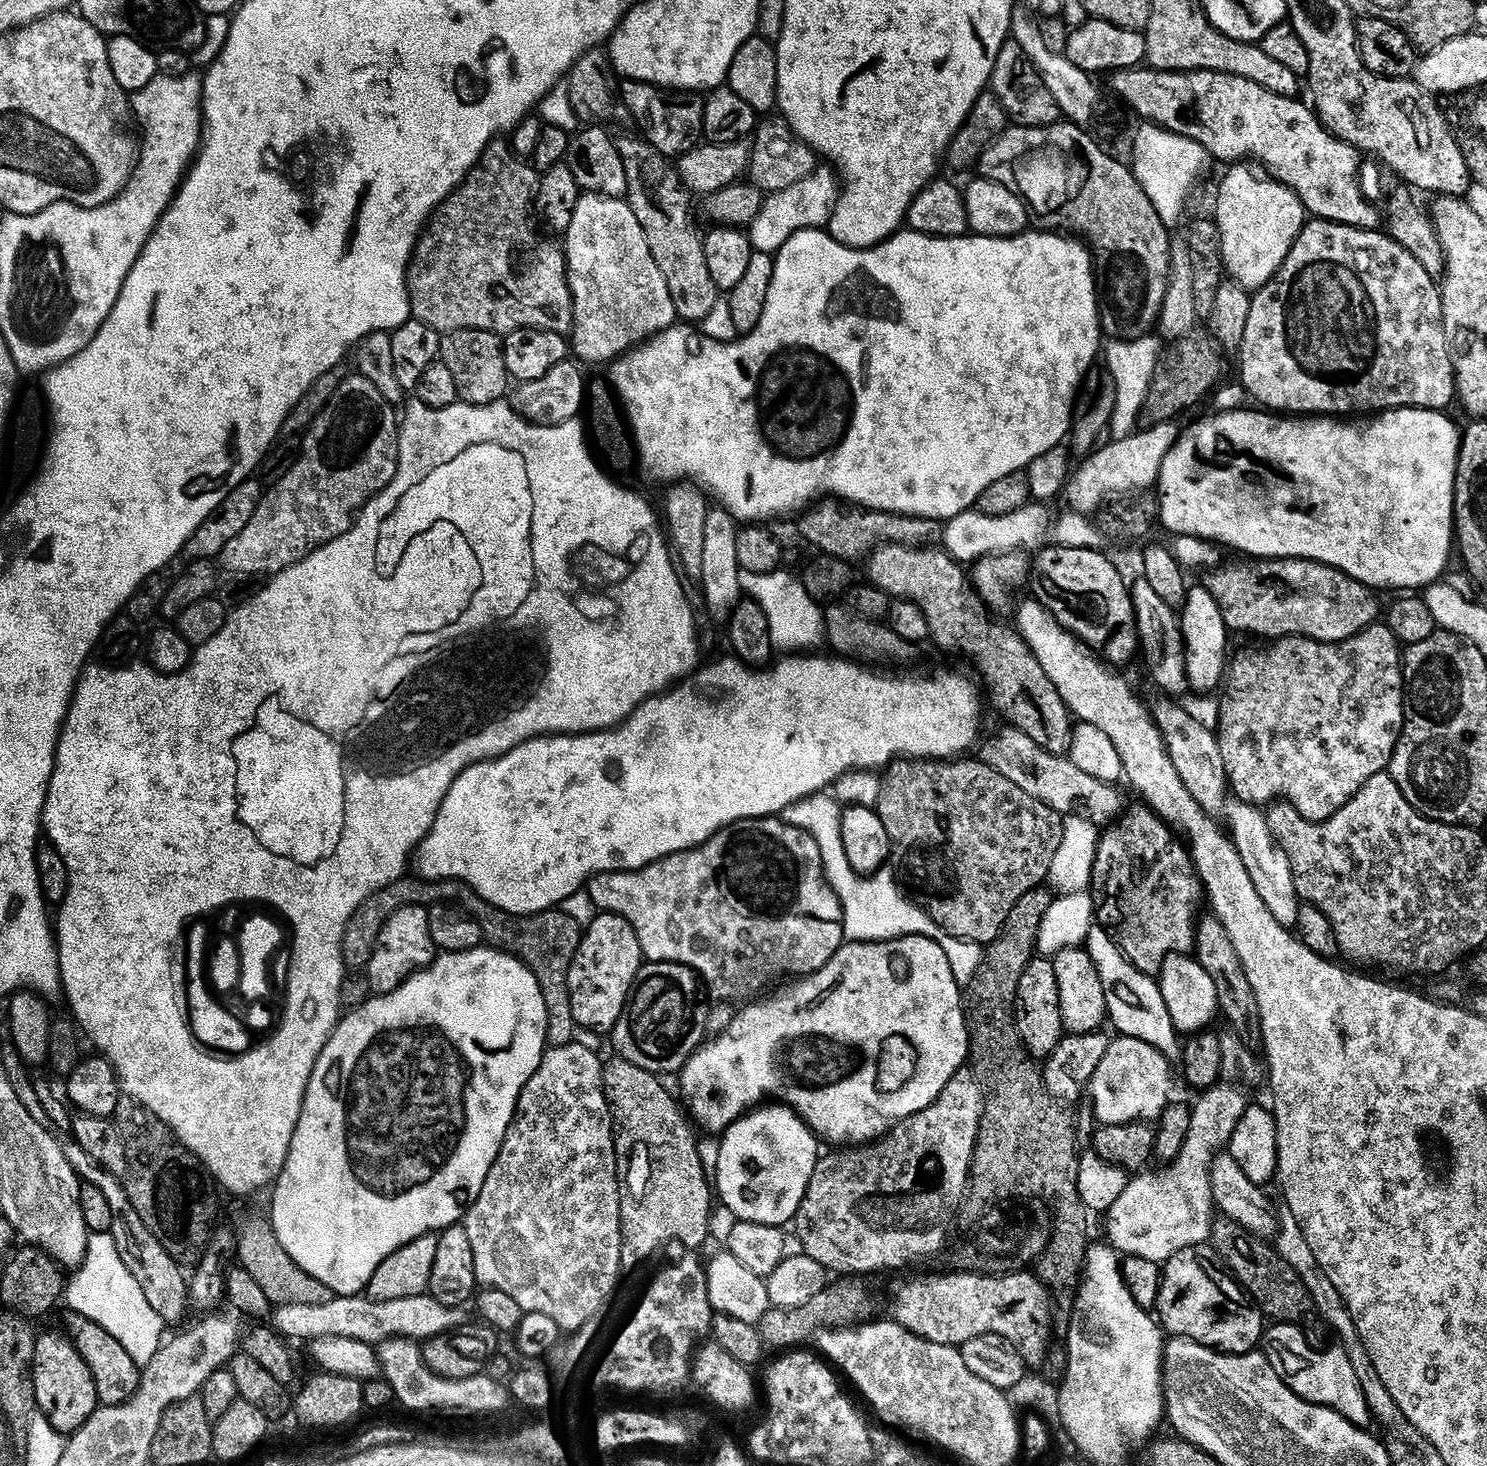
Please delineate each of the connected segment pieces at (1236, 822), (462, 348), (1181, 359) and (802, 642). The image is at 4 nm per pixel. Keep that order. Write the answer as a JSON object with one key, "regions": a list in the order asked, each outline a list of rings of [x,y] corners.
{"regions":[[[[1235,798],[1227,801],[1225,806],[1225,827],[1238,850],[1239,857],[1245,863],[1246,871],[1254,883],[1255,890],[1261,895],[1262,902],[1270,910],[1274,920],[1286,929],[1293,929],[1297,924],[1301,901],[1297,888],[1294,886],[1289,859],[1285,852],[1277,846],[1276,840],[1270,833],[1267,815],[1257,805],[1242,803],[1241,800]]],[[[462,330],[445,333],[440,340],[439,359],[453,375],[459,401],[468,405],[499,403],[510,385],[503,339],[494,332]]],[[[1193,330],[1186,333],[1177,340],[1172,340],[1168,344],[1169,348],[1165,350],[1164,357],[1161,355],[1156,361],[1156,368],[1152,371],[1152,385],[1148,391],[1148,397],[1144,403],[1142,420],[1145,425],[1166,424],[1175,421],[1176,416],[1209,399],[1210,393],[1221,383],[1220,371],[1223,370],[1224,364],[1220,361],[1222,349],[1207,331]]],[[[785,570],[754,574],[745,572],[742,576],[742,592],[747,599],[761,607],[769,623],[772,643],[777,649],[812,650],[816,643],[825,639],[822,608],[806,590],[803,579],[791,576]]]]}

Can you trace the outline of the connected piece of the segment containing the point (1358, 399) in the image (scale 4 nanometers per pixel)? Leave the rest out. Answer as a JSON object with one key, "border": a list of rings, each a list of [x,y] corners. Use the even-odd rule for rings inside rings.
{"border":[[[1309,219],[1304,225],[1304,229],[1300,232],[1300,236],[1294,242],[1294,246],[1290,250],[1290,254],[1286,258],[1286,262],[1280,267],[1275,276],[1265,288],[1259,289],[1252,296],[1252,305],[1250,306],[1250,318],[1246,318],[1246,328],[1242,334],[1242,340],[1238,349],[1240,355],[1240,376],[1239,383],[1244,385],[1244,391],[1249,397],[1252,396],[1257,400],[1257,405],[1263,406],[1265,409],[1271,410],[1276,414],[1319,414],[1325,418],[1348,418],[1352,411],[1368,412],[1367,414],[1379,414],[1387,412],[1393,408],[1431,408],[1433,410],[1447,409],[1447,404],[1451,400],[1457,399],[1456,391],[1456,375],[1452,369],[1450,362],[1450,354],[1448,353],[1448,343],[1446,342],[1446,334],[1442,326],[1442,306],[1440,302],[1440,290],[1437,281],[1430,275],[1426,274],[1422,262],[1418,262],[1418,258],[1414,258],[1414,254],[1410,254],[1402,246],[1398,246],[1398,242],[1394,242],[1392,237],[1380,230],[1369,230],[1367,228],[1351,228],[1345,224],[1334,224],[1330,220]]]}

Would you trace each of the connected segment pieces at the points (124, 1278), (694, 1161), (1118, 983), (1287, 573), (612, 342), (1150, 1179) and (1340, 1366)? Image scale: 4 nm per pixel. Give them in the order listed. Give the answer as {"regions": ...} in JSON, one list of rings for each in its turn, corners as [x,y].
{"regions":[[[[110,1232],[89,1235],[84,1260],[73,1276],[73,1279],[69,1279],[64,1293],[65,1303],[68,1302],[72,1308],[70,1310],[75,1315],[102,1326],[124,1346],[130,1358],[134,1358],[134,1362],[141,1368],[148,1365],[164,1342],[162,1336],[166,1322],[150,1307],[134,1276],[126,1270]]],[[[612,1058],[604,1064],[604,1093],[608,1099],[608,1109],[612,1111],[614,1121],[614,1131],[616,1133],[616,1171],[620,1177],[620,1267],[636,1268],[639,1264],[644,1264],[659,1248],[667,1246],[671,1240],[677,1240],[680,1244],[685,1244],[685,1249],[700,1250],[700,1247],[708,1240],[708,1231],[712,1228],[712,1200],[714,1204],[714,1184],[710,1179],[710,1172],[704,1169],[704,1160],[700,1157],[700,1148],[696,1145],[696,1136],[692,1133],[693,1125],[686,1115],[685,1109],[676,1105],[676,1100],[664,1089],[665,1081],[654,1072],[647,1072],[630,1062],[619,1058]]],[[[1094,926],[1089,930],[1086,951],[1090,958],[1094,958],[1094,966],[1098,966],[1098,978],[1102,978],[1102,990],[1106,990],[1108,1020],[1117,1028],[1117,1033],[1120,1036],[1138,1038],[1157,1048],[1166,1057],[1179,1057],[1182,1040],[1170,1018],[1170,1010],[1162,998],[1159,983],[1126,959],[1120,945],[1105,928]]],[[[1267,558],[1257,559],[1255,562],[1244,562],[1248,564],[1234,564],[1230,568],[1219,567],[1217,570],[1212,570],[1207,573],[1208,581],[1206,587],[1214,598],[1214,602],[1218,602],[1218,610],[1222,614],[1222,622],[1229,633],[1249,632],[1252,636],[1265,636],[1265,641],[1275,642],[1282,639],[1284,636],[1305,636],[1308,640],[1319,640],[1321,644],[1341,644],[1343,640],[1354,638],[1359,632],[1365,632],[1367,628],[1371,628],[1377,623],[1379,614],[1382,612],[1382,604],[1376,601],[1377,593],[1373,589],[1368,588],[1364,584],[1359,584],[1354,578],[1350,578],[1345,572],[1338,572],[1336,569],[1319,564],[1313,560],[1270,560]]],[[[581,195],[577,208],[573,210],[573,221],[566,231],[566,237],[568,285],[572,291],[575,320],[570,334],[570,348],[577,361],[585,365],[607,365],[625,355],[633,346],[643,344],[677,323],[670,286],[666,286],[666,278],[662,278],[662,270],[658,270],[658,262],[654,262],[654,254],[650,254],[646,234],[642,234],[642,225],[638,223],[638,218],[634,218],[634,210],[630,210],[627,199]]],[[[1217,1082],[1203,1089],[1191,1105],[1190,1130],[1176,1160],[1167,1167],[1168,1172],[1148,1170],[1135,1175],[1118,1201],[1106,1213],[1107,1241],[1124,1256],[1146,1258],[1165,1265],[1174,1254],[1190,1246],[1208,1244],[1214,1221],[1211,1171],[1212,1157],[1231,1140],[1238,1125],[1245,1123],[1250,1111],[1245,1089],[1235,1083]]],[[[1275,1323],[1265,1331],[1262,1346],[1275,1372],[1303,1400],[1333,1409],[1356,1427],[1369,1427],[1369,1404],[1344,1348],[1333,1344],[1324,1352],[1316,1350],[1299,1328],[1295,1323]]]]}

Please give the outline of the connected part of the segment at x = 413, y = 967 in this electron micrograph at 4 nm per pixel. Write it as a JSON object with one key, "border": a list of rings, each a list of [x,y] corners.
{"border":[[[423,904],[406,906],[398,910],[382,926],[382,934],[378,934],[378,942],[373,946],[368,958],[366,975],[371,990],[377,996],[385,996],[398,990],[416,972],[428,967],[438,955],[434,938],[430,938],[430,922],[428,908]]]}

